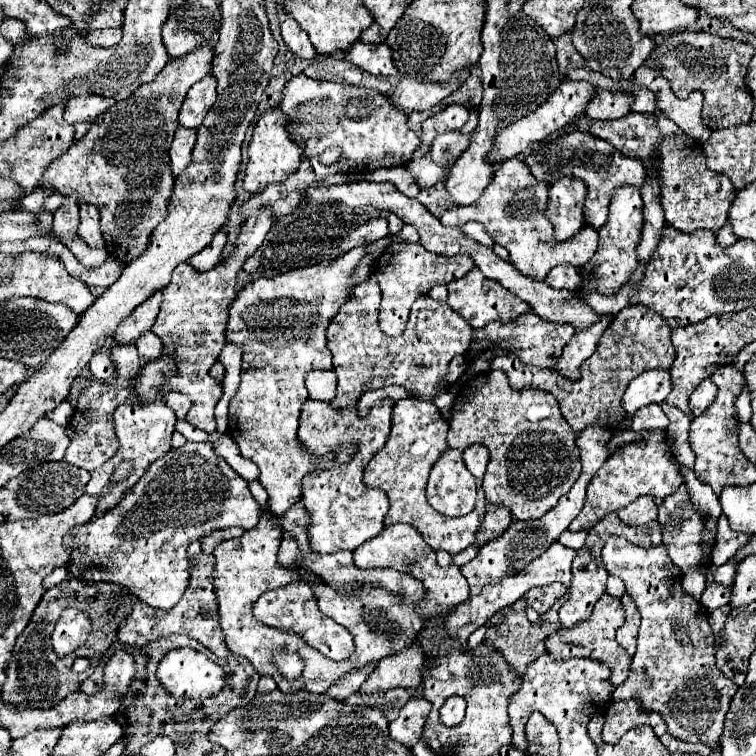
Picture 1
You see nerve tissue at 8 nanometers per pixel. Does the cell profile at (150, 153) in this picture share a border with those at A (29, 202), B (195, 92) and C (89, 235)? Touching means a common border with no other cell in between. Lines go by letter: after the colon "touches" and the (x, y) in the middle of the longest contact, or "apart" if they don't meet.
A: touches (48, 186)
B: touches (186, 95)
C: touches (99, 219)

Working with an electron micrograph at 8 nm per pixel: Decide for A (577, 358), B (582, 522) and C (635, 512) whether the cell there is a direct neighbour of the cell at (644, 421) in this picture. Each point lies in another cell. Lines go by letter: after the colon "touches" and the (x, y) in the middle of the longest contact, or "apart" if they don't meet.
A: apart
B: touches (656, 428)
C: apart

